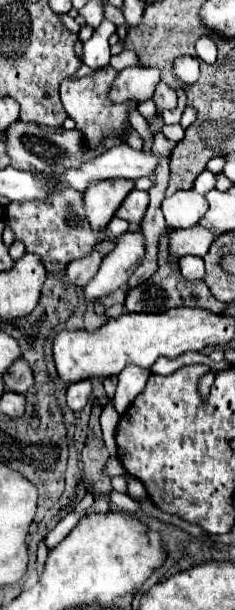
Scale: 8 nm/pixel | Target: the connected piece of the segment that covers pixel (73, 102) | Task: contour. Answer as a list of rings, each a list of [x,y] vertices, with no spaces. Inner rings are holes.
[[[110,65],[104,69],[94,71],[88,77],[82,79],[64,79],[60,85],[60,99],[62,105],[68,113],[68,117],[72,117],[76,121],[76,129],[84,133],[84,139],[88,143],[88,147],[98,149],[110,149],[114,145],[120,145],[126,141],[126,125],[128,125],[128,109],[136,107],[136,105],[116,105],[106,97],[106,87],[110,87],[110,81],[116,77],[118,71],[114,71]]]

